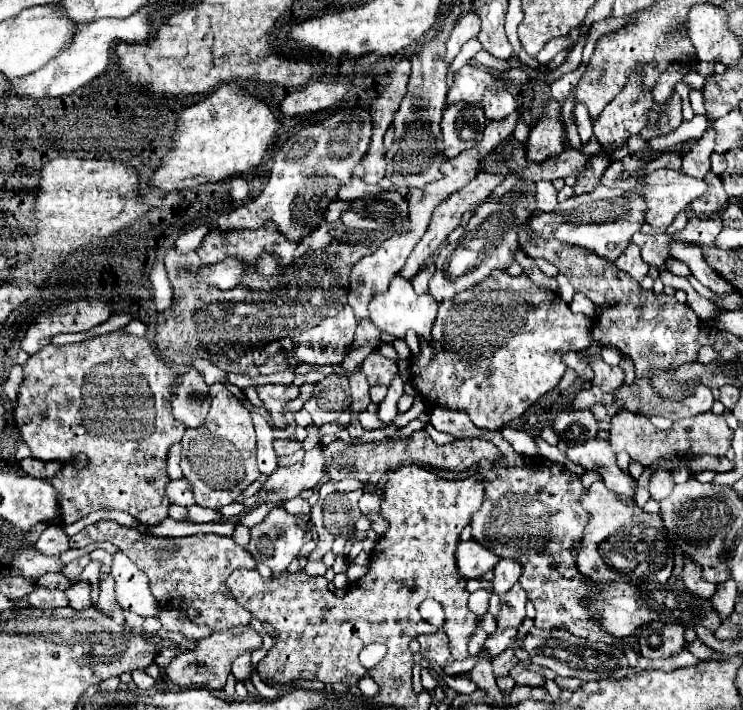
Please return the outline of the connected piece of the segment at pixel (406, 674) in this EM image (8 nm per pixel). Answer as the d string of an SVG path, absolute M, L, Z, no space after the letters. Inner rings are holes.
M416 464L390 472L382 492L382 516L390 526L372 550L366 576L352 582L342 598L336 598L328 590L324 576L296 572L264 580L256 570L234 570L226 580L232 598L262 624L272 626L276 634L274 646L258 664L260 678L266 684L294 680L348 682L350 694L362 694L358 680L364 676L372 676L378 686L398 686L398 680L412 678L408 642L418 634L440 630L418 612L418 606L426 598L442 604L446 614L442 630L449 637L452 656L454 660L466 660L470 656L468 642L480 628L480 618L466 606L466 580L458 580L458 572L454 572L454 548L462 528L470 522L470 514L482 506L482 500L484 488L476 476L444 480ZM370 642L388 644L388 654L372 670L364 668L358 660L360 650Z

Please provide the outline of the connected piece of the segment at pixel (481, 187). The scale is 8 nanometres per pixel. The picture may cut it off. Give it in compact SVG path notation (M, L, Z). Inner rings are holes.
M480 172L480 174L478 174L474 180L470 180L462 190L458 190L458 192L454 192L450 198L446 198L446 200L434 210L434 216L432 216L432 222L430 222L426 234L422 236L422 240L420 240L420 242L416 244L416 248L412 250L410 258L406 260L406 268L402 268L400 276L412 278L412 276L428 262L428 258L438 250L438 246L448 238L448 234L450 234L454 228L458 228L458 224L460 224L460 220L462 220L462 214L474 212L482 202L486 202L486 198L490 196L490 192L492 192L502 180L504 180L502 174L484 174L484 172Z

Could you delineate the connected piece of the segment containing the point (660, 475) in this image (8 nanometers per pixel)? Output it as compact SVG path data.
M658 466L656 474L650 480L650 496L654 500L662 500L672 492L672 486L674 486L674 480L670 478L670 472Z

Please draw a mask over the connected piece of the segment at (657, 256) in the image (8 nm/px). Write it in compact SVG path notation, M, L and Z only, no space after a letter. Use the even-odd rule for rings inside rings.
M634 234L632 236L632 242L640 248L642 252L642 260L648 264L648 266L656 266L660 268L668 256L668 242L670 238L666 234Z

